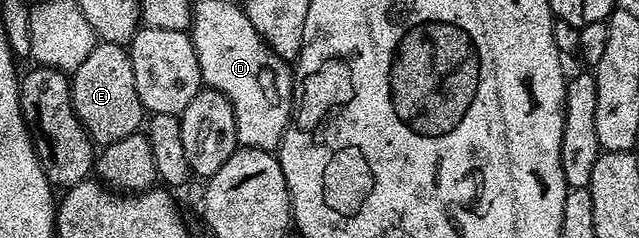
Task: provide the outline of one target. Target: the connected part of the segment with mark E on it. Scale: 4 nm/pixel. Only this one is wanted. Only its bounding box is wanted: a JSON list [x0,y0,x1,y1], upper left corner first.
[71,42,146,145]

